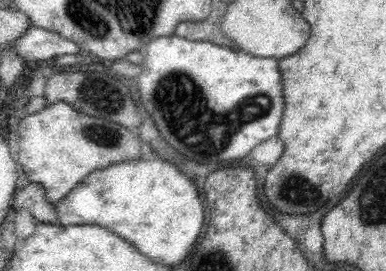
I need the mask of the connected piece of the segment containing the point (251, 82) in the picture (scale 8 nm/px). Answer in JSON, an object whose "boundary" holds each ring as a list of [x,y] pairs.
{"boundary":[[[175,34],[154,38],[145,45],[143,52],[144,60],[140,64],[141,73],[138,75],[138,89],[141,104],[147,110],[147,114],[153,118],[160,135],[165,138],[165,142],[175,148],[179,154],[183,154],[183,156],[199,162],[199,164],[213,164],[213,162],[226,164],[245,158],[258,144],[276,136],[281,117],[283,116],[284,98],[281,73],[278,69],[279,60],[275,57],[255,57],[241,49],[233,51],[227,47],[221,48],[221,46],[217,46],[215,43],[191,41]]]}

